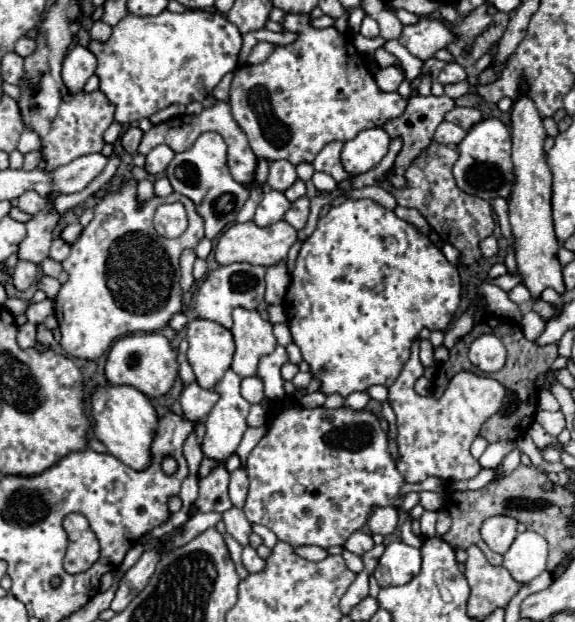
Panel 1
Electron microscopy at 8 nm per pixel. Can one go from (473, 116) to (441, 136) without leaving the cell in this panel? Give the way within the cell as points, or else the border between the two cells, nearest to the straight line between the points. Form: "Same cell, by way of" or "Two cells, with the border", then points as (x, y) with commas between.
Two cells, with the border (446, 119), (448, 121), (453, 122), (453, 124), (457, 124), (457, 126), (461, 126), (461, 128), (463, 128), (463, 130), (466, 131)

